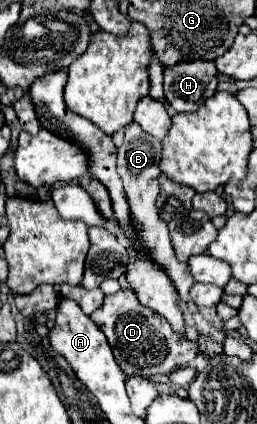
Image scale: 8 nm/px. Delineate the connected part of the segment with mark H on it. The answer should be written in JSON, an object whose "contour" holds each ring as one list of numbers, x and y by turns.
{"contour":[[187,61,165,69,165,97,175,113,197,111,217,89,213,61]]}

